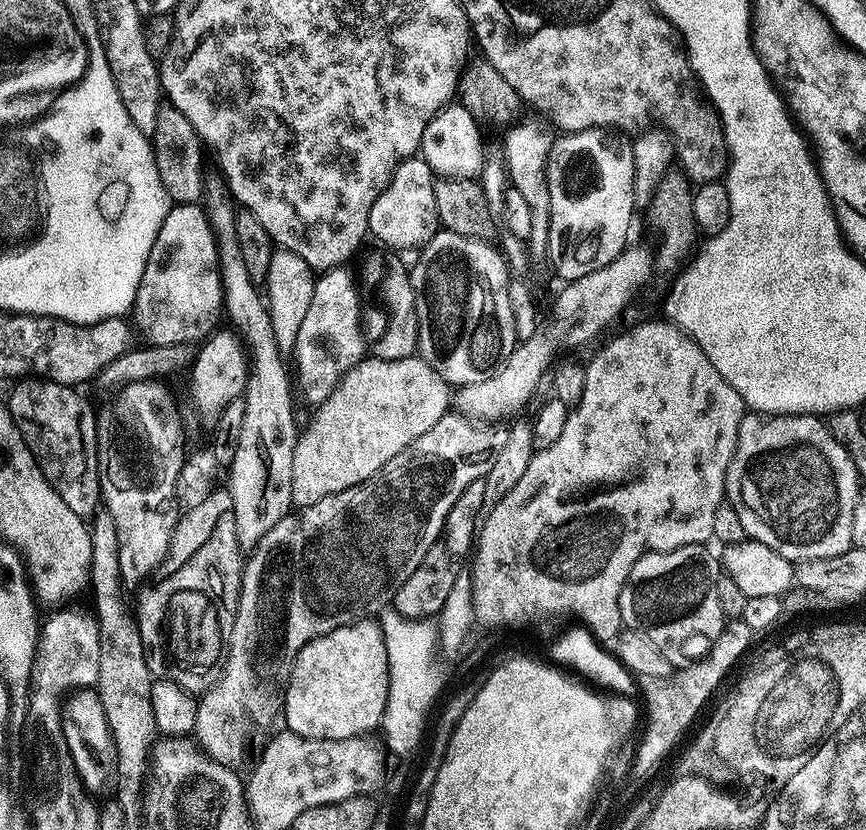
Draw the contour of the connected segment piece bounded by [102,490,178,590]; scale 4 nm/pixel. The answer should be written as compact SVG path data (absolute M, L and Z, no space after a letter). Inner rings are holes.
M105 490L102 493L102 504L114 520L114 526L117 527L120 547L118 562L123 587L130 590L135 584L143 585L149 579L147 576L151 572L155 573L168 557L168 548L172 545L172 533L176 530L178 506L136 508L134 496L120 496L120 490Z

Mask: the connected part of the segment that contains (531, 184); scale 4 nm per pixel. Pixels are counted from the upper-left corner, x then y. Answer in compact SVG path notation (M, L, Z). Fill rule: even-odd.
M520 120L508 132L504 140L502 155L508 169L508 179L511 187L522 194L522 199L530 206L532 215L532 230L527 243L533 253L547 253L548 250L548 219L550 218L550 190L548 189L548 155L554 152L554 136L540 120Z

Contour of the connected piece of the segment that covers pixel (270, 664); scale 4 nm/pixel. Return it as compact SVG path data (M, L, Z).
M448 411L445 416L438 418L438 422L434 422L434 426L430 426L430 430L426 430L426 434L422 434L422 438L418 438L409 448L402 450L402 454L390 458L390 462L386 462L386 466L382 466L382 470L378 470L378 474L374 474L369 480L350 490L330 494L326 498L322 498L322 502L314 502L314 506L306 506L293 511L293 516L292 513L284 515L278 522L278 526L274 526L274 530L270 530L270 534L262 537L256 543L256 547L251 549L249 556L252 557L247 557L240 578L240 601L236 607L236 621L234 622L234 630L230 634L224 673L220 676L220 682L203 693L196 704L194 737L196 736L197 742L204 747L205 754L203 753L203 755L209 761L215 762L221 769L236 770L236 767L248 756L248 743L255 736L265 735L264 737L267 737L277 727L277 725L275 726L276 720L278 724L284 711L284 691L288 689L288 679L292 677L292 664L296 661L296 655L302 650L302 646L314 642L314 638L322 638L342 626L350 626L357 624L359 620L371 620L379 617L380 613L391 605L394 594L398 594L402 582L406 582L406 578L410 578L410 574L414 574L414 570L418 570L422 558L426 558L426 550L430 550L430 546L434 546L434 542L440 536L440 531L444 529L444 523L454 506L454 502L458 502L462 490L466 490L466 486L470 486L476 480L483 480L484 475L490 470L492 459L502 450L506 435L505 429L503 427L496 428L500 426L476 428L476 424L477 421L463 411Z

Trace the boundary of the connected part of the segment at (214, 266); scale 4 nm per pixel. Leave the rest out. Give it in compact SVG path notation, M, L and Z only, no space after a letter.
M173 204L171 210L166 214L166 218L162 222L162 226L158 230L158 238L154 238L154 246L150 250L150 258L146 262L146 270L142 270L142 278L140 279L140 285L138 286L138 290L136 291L136 302L134 305L134 317L136 316L135 323L139 325L138 323L141 324L142 327L144 327L144 332L146 335L149 336L151 343L153 345L157 344L190 344L193 346L199 345L201 342L209 339L217 331L218 325L216 323L219 322L220 316L222 320L222 313L225 311L225 306L224 306L224 278L222 275L222 269L220 266L220 246L218 243L218 237L216 234L215 229L212 228L212 222L211 220L208 219L208 213L205 211L203 207L201 207L200 204Z

